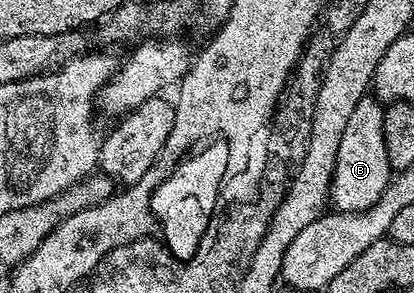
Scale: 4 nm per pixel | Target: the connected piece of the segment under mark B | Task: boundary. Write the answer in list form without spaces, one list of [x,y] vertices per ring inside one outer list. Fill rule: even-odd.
[[[362,96],[360,102],[356,102],[356,110],[348,117],[344,134],[340,134],[329,198],[329,203],[339,212],[363,212],[368,206],[376,206],[390,185],[392,169],[388,162],[388,146],[384,146],[385,113],[383,101],[377,96]]]

